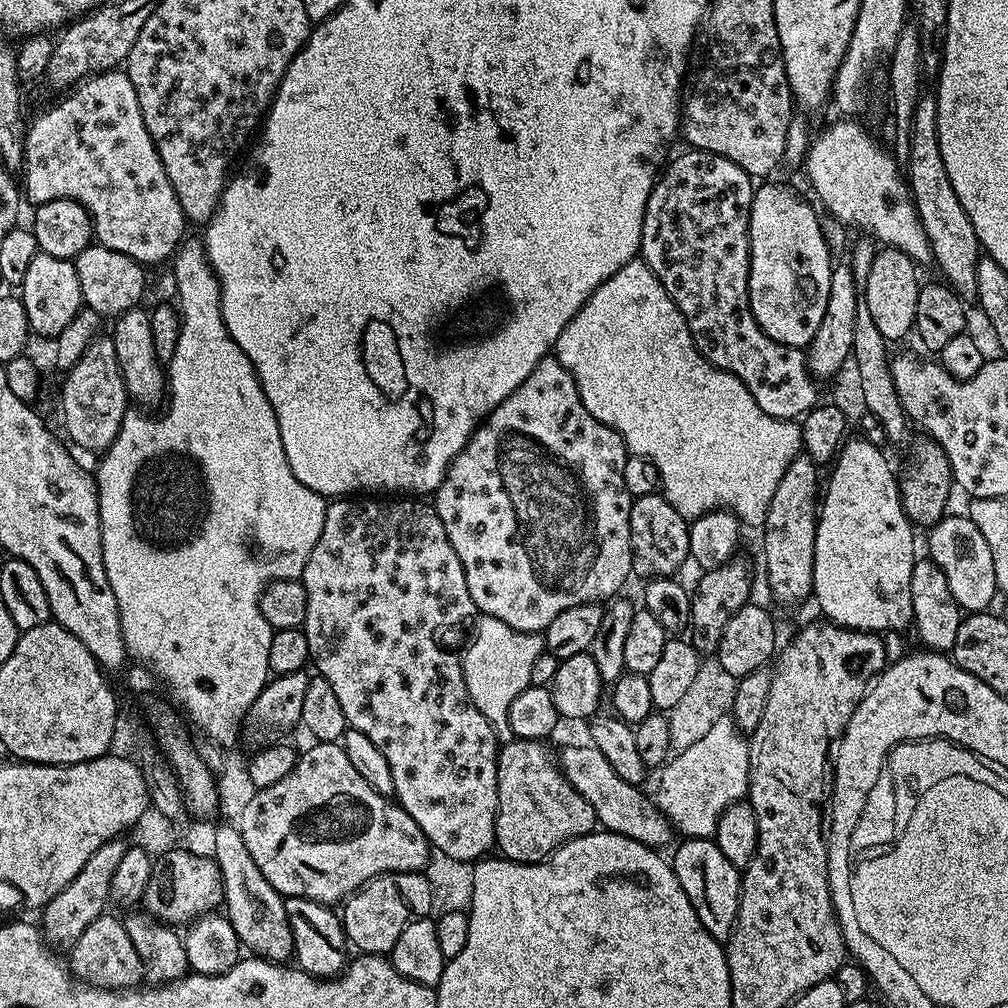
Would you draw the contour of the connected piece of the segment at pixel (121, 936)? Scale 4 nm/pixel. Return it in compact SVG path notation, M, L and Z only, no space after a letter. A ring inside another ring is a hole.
M105 914L94 918L86 930L82 930L82 938L72 945L70 949L70 967L72 975L78 980L83 980L85 984L92 984L95 988L135 988L145 979L144 963L138 956L138 950L134 950L134 942L130 942L130 934L126 934L126 926L123 919L115 920L111 914Z

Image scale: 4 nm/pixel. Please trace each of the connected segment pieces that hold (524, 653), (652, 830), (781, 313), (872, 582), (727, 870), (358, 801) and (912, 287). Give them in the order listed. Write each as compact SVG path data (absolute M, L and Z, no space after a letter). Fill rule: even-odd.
M481 615L462 656L464 681L470 698L478 710L490 722L497 741L508 742L513 739L510 730L510 702L522 694L532 684L530 670L534 662L546 651L543 635L534 632L519 632L498 618ZM480 624L480 625L479 625Z
M591 742L584 744L568 744L558 752L558 763L564 771L564 777L590 802L596 815L596 823L601 829L617 832L626 838L634 838L647 848L663 849L663 844L673 843L674 829L671 822L660 812L651 795L640 792L637 785L622 782L618 774L614 774L614 766L606 762L602 750L598 750ZM672 840L672 841L671 841Z
M764 182L764 184L755 189L752 193L752 205L750 206L750 222L748 223L748 249L750 250L750 266L748 267L748 309L752 311L754 314L754 318L758 322L758 326L762 331L765 332L767 336L769 336L772 340L777 340L779 344L785 344L786 346L790 346L791 348L802 348L807 349L808 343L814 338L814 334L818 330L818 326L822 326L822 314L826 314L826 298L830 298L830 278L832 277L832 269L834 267L834 259L832 260L833 253L830 251L828 243L826 242L824 235L822 234L822 230L820 229L820 225L822 223L821 217L816 217L816 212L811 208L810 205L807 204L806 201L803 200L802 197L799 196L798 193L795 192L792 188L783 188L780 184L768 184L772 182Z
M865 438L843 441L842 447L831 465L832 477L826 480L828 493L823 493L822 503L818 508L818 519L816 522L816 537L814 538L814 582L812 583L812 596L818 607L824 611L823 619L841 626L859 626L869 634L885 634L893 630L904 630L912 624L912 603L910 602L910 574L914 570L918 553L916 553L916 540L912 537L914 525L908 519L904 503L900 500L900 485L897 473L892 473L888 460L884 457L885 449L870 443Z
M681 839L675 845L676 853L670 856L670 863L682 890L686 890L686 898L690 898L690 906L694 906L694 914L710 935L721 942L727 941L736 926L736 915L740 905L741 869L735 868L718 850L715 839Z
M316 742L311 746L313 748L297 755L294 770L290 770L286 778L274 782L274 786L253 791L240 812L238 827L242 842L246 842L246 850L250 850L250 858L254 858L266 882L285 898L301 896L319 904L336 906L376 876L387 872L421 871L428 860L430 845L418 822L414 822L395 799L378 794L378 790L354 770L339 743Z
M884 246L877 251L874 263L870 266L870 274L862 286L862 299L870 310L870 318L874 318L874 326L878 326L878 334L882 334L889 342L900 340L907 332L909 335L913 331L916 322L916 303L921 286L921 281L916 280L916 271L918 271L916 261L910 259L901 248Z

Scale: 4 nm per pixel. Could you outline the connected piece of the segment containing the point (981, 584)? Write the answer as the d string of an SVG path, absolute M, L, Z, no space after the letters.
M966 514L945 515L927 531L927 555L942 570L955 602L967 613L987 611L998 591L994 578L991 551L976 524Z

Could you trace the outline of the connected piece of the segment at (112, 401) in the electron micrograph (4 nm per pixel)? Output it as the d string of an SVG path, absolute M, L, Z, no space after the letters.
M101 334L88 344L88 349L74 367L67 369L60 408L64 411L64 428L80 448L103 454L114 442L122 426L122 418L130 408L130 397L114 354L111 335Z

